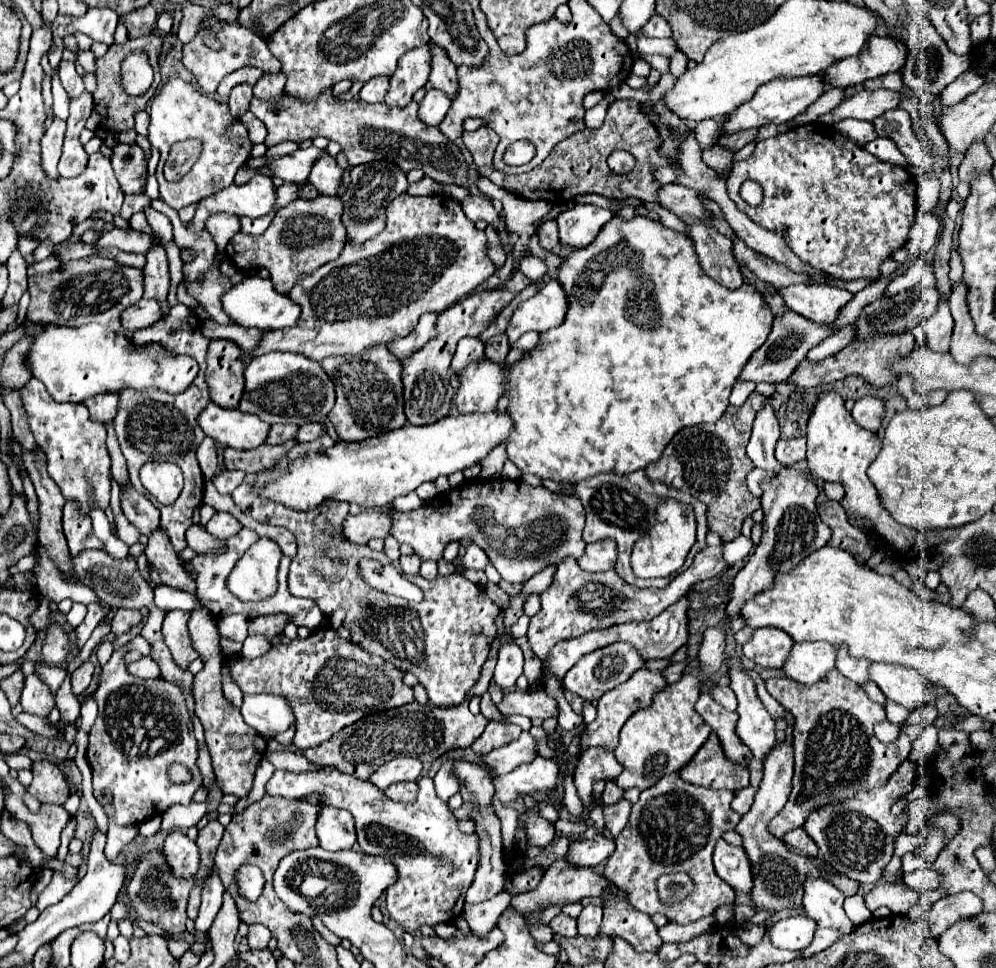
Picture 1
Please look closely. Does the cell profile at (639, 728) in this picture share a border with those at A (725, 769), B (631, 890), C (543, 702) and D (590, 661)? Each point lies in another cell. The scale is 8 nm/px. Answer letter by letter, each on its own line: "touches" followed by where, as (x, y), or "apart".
A: touches (697, 752)
B: touches (659, 780)
C: apart
D: apart

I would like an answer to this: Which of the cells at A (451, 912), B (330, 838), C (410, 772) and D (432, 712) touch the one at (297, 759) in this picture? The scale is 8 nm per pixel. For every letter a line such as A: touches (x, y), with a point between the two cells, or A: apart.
A: touches (301, 772)
B: apart
C: apart
D: touches (312, 761)

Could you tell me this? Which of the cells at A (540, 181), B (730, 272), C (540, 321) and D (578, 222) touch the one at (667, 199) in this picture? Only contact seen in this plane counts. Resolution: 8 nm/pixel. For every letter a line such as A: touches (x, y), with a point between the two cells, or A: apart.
A: touches (656, 194)
B: touches (698, 221)
C: apart
D: apart

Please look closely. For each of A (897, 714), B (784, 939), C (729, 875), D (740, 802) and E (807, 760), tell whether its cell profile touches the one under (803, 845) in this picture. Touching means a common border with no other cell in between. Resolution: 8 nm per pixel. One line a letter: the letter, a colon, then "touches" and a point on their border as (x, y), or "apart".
A: apart
B: apart
C: apart
D: apart
E: touches (791, 830)

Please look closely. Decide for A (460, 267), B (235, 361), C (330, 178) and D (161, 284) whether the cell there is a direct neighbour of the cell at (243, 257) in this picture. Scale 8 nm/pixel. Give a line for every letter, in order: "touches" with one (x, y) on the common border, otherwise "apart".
A: touches (317, 269)
B: apart
C: touches (328, 195)
D: apart

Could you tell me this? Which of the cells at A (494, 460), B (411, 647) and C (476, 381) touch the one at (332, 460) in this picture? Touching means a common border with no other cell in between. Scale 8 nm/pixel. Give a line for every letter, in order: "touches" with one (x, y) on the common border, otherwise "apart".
A: touches (492, 450)
B: touches (293, 508)
C: touches (475, 412)

